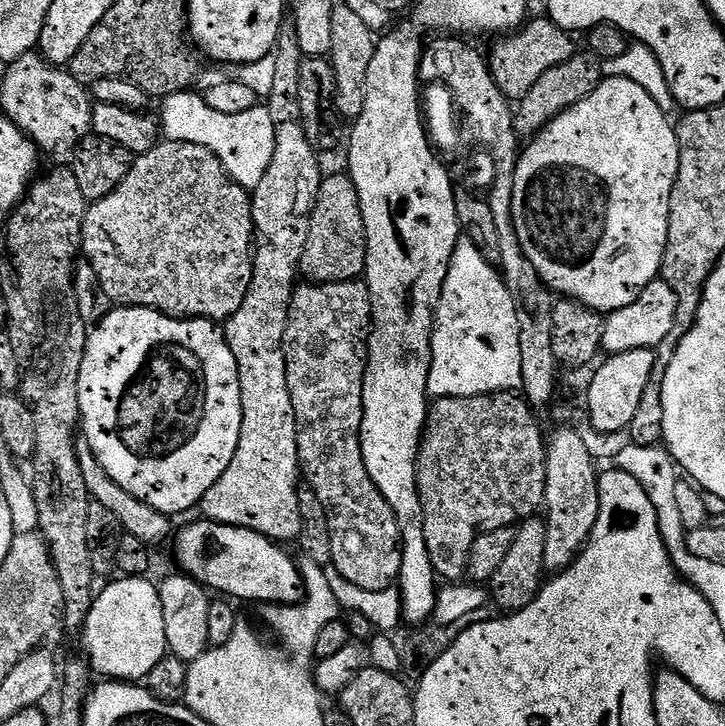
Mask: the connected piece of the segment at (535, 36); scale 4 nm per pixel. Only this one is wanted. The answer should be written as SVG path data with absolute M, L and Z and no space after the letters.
M547 18L531 20L519 30L497 39L500 41L493 46L492 56L490 55L492 76L502 94L512 102L518 102L526 94L530 94L534 82L538 82L538 78L546 74L546 70L562 66L562 62L566 62L578 52L575 42L572 41L575 40L573 33L564 32L553 20Z

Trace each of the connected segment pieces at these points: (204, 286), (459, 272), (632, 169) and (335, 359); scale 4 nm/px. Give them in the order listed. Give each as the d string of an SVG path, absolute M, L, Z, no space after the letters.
M164 140L156 144L154 150L135 157L130 174L122 178L122 182L106 198L93 200L84 214L82 226L82 256L94 266L98 278L102 282L102 290L111 298L113 305L130 308L152 308L163 316L174 316L190 320L210 320L226 322L246 298L246 290L250 290L252 277L252 258L254 251L254 229L252 226L252 198L249 189L230 178L230 174L222 166L222 162L206 146L198 146L190 142L174 142Z
M461 238L454 246L432 325L429 397L485 396L491 392L516 392L522 389L522 346L518 346L519 333L516 303L497 265L486 262L486 258L482 258L482 250L478 250L474 242Z
M609 76L601 79L600 85L586 99L558 114L558 118L554 118L523 145L514 172L512 221L526 258L530 258L534 270L538 270L542 282L546 282L553 293L576 300L593 308L595 312L607 314L630 306L630 302L634 302L634 298L638 298L638 294L642 294L642 290L646 290L646 286L650 286L650 282L659 277L670 222L670 194L674 190L680 161L676 130L673 121L668 119L669 113L658 110L658 102L654 102L654 98L650 98L650 94L646 94L646 90L638 86L638 82L630 82L630 78L621 76Z
M363 279L329 284L304 282L292 293L288 325L284 335L286 374L296 415L296 437L303 479L318 494L318 502L326 510L330 538L334 546L332 564L346 578L367 592L393 587L399 581L402 566L400 527L390 510L390 502L382 498L378 486L366 470L362 458L362 418L364 417L364 375L368 365L368 336L372 332L372 299Z

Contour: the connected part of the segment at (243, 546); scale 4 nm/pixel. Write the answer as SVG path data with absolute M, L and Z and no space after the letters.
M203 518L197 520L197 524L186 525L174 536L176 560L180 563L181 573L233 601L257 600L260 606L275 606L298 604L303 600L304 576L300 573L300 565L280 549L283 547L277 541L254 530Z

